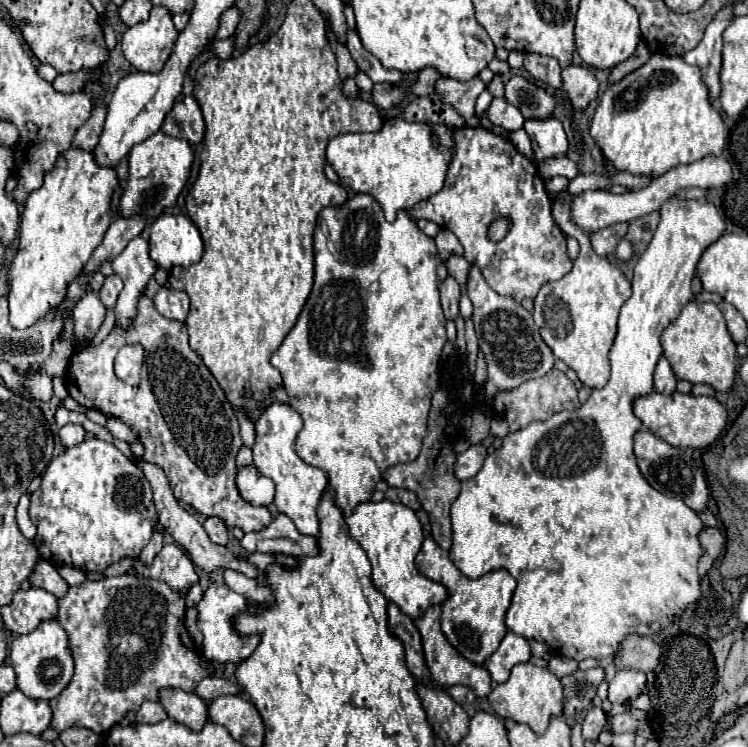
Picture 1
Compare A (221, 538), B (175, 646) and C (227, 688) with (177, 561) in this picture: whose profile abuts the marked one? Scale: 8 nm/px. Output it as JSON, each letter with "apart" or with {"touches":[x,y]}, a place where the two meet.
{"A":"apart","B":{"touches":[160,580]},"C":"apart"}

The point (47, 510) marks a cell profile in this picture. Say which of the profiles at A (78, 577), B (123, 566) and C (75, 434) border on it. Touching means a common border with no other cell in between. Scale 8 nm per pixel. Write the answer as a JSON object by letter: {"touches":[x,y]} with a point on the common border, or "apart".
{"A":{"touches":[73,567]},"B":{"touches":[119,560]},"C":{"touches":[77,444]}}

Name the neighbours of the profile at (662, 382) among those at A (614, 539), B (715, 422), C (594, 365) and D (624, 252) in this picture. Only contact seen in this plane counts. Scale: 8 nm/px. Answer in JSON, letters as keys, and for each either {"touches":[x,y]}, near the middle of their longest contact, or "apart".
{"A":{"touches":[653,372]},"B":{"touches":[664,393]},"C":"apart","D":"apart"}

